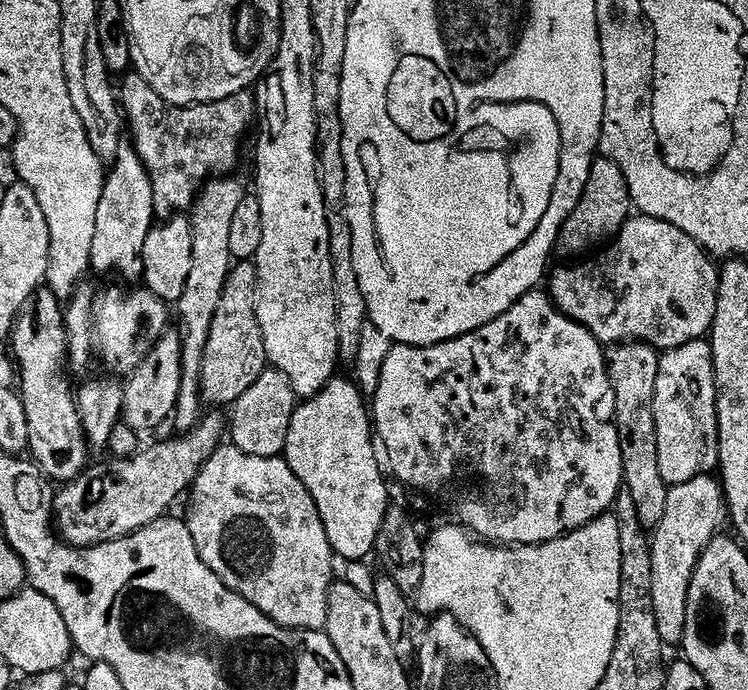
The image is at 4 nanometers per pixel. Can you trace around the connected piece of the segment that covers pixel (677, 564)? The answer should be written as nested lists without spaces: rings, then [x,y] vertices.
[[[715,475],[690,478],[690,482],[682,482],[669,487],[666,498],[666,514],[662,514],[662,522],[651,533],[652,561],[654,562],[654,618],[658,618],[658,634],[666,646],[683,645],[686,634],[686,598],[690,594],[690,578],[694,578],[696,564],[706,550],[713,536],[721,531],[720,523],[726,520],[726,497],[721,481]]]

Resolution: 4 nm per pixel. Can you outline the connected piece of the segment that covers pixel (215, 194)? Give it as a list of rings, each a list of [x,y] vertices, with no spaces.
[[[213,178],[201,187],[196,194],[196,203],[190,209],[192,237],[194,238],[194,266],[190,266],[190,278],[186,290],[178,302],[180,308],[180,345],[182,346],[182,378],[180,393],[174,413],[174,424],[180,430],[191,430],[202,419],[202,397],[200,394],[200,375],[202,358],[206,354],[206,342],[210,338],[210,326],[222,298],[228,273],[234,267],[230,254],[230,225],[238,205],[246,195],[246,188],[236,178]]]

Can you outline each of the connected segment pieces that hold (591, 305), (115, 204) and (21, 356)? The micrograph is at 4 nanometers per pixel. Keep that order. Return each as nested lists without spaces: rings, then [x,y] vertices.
[[[633,215],[622,226],[620,235],[595,258],[560,267],[564,268],[551,273],[552,303],[559,312],[590,330],[602,346],[639,342],[649,344],[657,350],[667,350],[703,340],[712,331],[720,285],[717,261],[686,233],[678,230],[678,226],[670,226],[670,222]]]
[[[121,143],[116,159],[111,161],[107,169],[102,199],[98,201],[94,247],[90,250],[91,271],[100,276],[121,276],[124,280],[139,281],[144,275],[142,246],[152,233],[156,219],[154,186],[150,182],[150,174],[131,143]]]
[[[41,290],[35,292],[31,298],[26,302],[26,306],[20,311],[20,316],[16,319],[16,325],[12,327],[12,334],[10,337],[10,347],[11,355],[14,357],[14,363],[18,369],[18,391],[22,402],[26,406],[26,422],[30,426],[30,438],[28,439],[28,452],[30,453],[31,459],[35,461],[38,465],[39,471],[43,473],[49,481],[57,482],[71,482],[80,475],[81,472],[85,471],[89,467],[90,461],[88,461],[88,456],[90,457],[90,449],[88,447],[88,442],[84,438],[84,431],[82,430],[82,422],[80,421],[80,415],[76,409],[76,397],[74,395],[74,384],[64,377],[64,364],[69,363],[68,359],[68,333],[66,331],[66,312],[62,307],[62,302],[59,298],[53,294],[53,292],[47,290]]]

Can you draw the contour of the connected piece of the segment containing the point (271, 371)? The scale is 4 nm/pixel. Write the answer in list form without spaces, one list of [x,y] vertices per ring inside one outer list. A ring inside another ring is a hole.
[[[265,368],[258,382],[254,382],[254,386],[250,386],[250,390],[246,390],[246,394],[242,394],[242,398],[238,398],[236,403],[231,405],[231,447],[258,458],[279,457],[286,446],[286,434],[290,434],[290,422],[297,407],[298,397],[290,386],[290,380],[277,368]]]

